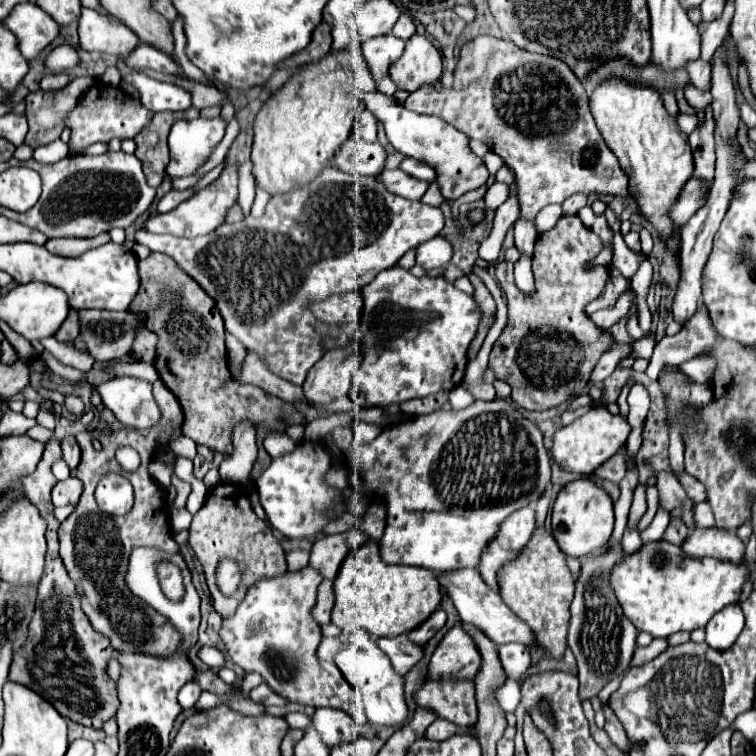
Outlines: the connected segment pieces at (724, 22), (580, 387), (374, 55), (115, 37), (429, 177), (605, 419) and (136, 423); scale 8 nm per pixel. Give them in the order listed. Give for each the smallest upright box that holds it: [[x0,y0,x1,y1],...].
[[698,2,734,62],[488,216,612,410],[362,34,404,96],[78,8,140,56],[400,158,438,182],[550,406,630,476],[92,376,160,430]]

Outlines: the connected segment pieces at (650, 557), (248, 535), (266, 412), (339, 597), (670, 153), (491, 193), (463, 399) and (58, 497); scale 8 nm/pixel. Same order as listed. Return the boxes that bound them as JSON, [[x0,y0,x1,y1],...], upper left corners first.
[[610,542,746,638],[190,482,286,618],[130,252,304,454],[332,540,442,638],[590,76,694,248],[484,182,510,210],[450,386,474,410],[52,478,82,506]]

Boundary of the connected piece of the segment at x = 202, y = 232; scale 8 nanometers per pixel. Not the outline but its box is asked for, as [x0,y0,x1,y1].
[144,164,238,238]

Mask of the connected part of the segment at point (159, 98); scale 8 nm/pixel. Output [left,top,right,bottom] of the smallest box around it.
[122,72,190,112]

